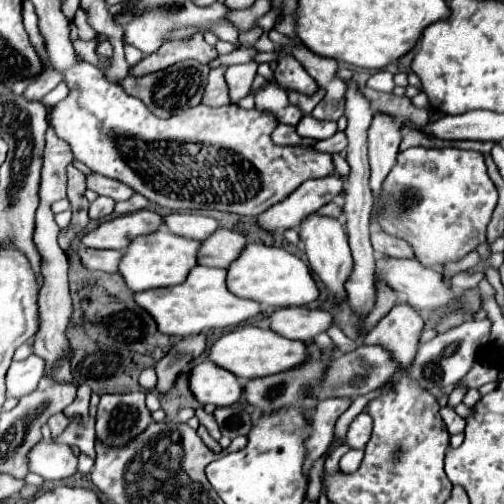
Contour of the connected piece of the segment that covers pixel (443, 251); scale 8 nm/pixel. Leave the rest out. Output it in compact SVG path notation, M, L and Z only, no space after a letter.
M415 146L415 148L409 148L409 150L401 150L397 154L397 164L393 166L393 170L389 172L389 178L385 178L385 198L383 200L383 214L381 210L375 214L375 222L377 226L391 234L391 236L397 236L401 240L405 240L411 248L413 248L413 254L415 258L423 264L423 266L443 266L447 262L457 262L461 260L463 256L467 256L469 252L473 252L481 242L485 242L485 230L487 230L487 224L489 224L489 218L495 210L495 204L497 204L497 190L491 182L491 178L487 176L487 166L485 166L485 160L483 160L483 154L479 152L473 152L473 150L457 150L457 148L421 148L421 146Z

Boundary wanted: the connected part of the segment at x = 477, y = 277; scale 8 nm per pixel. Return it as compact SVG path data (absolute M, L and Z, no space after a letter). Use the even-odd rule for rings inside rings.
M461 272L461 274L457 274L453 280L451 280L451 284L453 286L461 286L461 288L475 288L481 280L485 278L485 274L483 272L475 272L475 274L467 274L467 272Z

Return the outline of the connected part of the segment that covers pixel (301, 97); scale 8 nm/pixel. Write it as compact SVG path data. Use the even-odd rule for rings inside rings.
M283 88L285 92L287 92L287 96L289 96L289 100L293 102L293 104L297 104L300 110L305 114L311 114L313 108L321 102L321 98L323 98L323 94L325 94L325 90L317 90L317 92L313 92L313 94L301 94L301 92L295 92L295 90L287 90L287 88Z

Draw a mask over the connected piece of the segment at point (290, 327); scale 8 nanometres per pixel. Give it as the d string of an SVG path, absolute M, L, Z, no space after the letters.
M281 308L271 314L269 328L291 340L313 340L317 334L327 332L335 324L333 316L315 308Z

